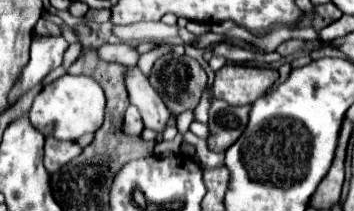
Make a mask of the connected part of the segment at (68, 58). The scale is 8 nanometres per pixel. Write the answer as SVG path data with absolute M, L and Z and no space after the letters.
M72 43L68 47L68 51L66 51L66 55L64 55L64 63L62 65L68 69L80 57L80 53L82 53L82 43Z

